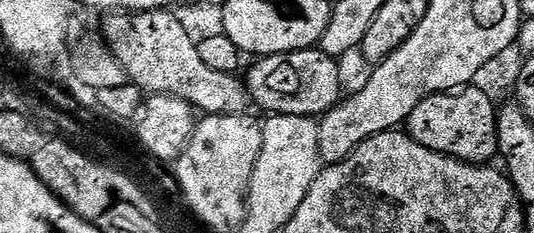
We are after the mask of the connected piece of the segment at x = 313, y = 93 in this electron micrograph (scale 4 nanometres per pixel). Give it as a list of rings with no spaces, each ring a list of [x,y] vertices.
[[[318,47],[306,48],[300,52],[286,52],[276,56],[264,56],[256,59],[251,69],[246,69],[245,83],[250,103],[264,108],[264,113],[277,116],[309,116],[318,118],[339,103],[343,92],[343,80],[339,77],[336,57],[327,56]]]

